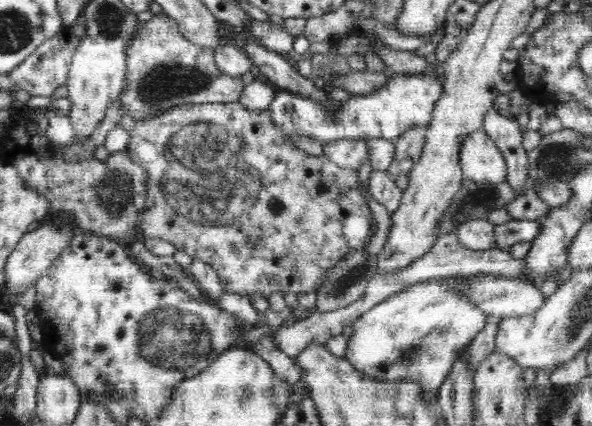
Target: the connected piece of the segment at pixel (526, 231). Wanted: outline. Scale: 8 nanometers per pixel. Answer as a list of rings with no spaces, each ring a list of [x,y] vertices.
[[[512,219],[504,224],[494,226],[494,244],[507,248],[511,244],[527,242],[530,244],[540,234],[540,222]]]

